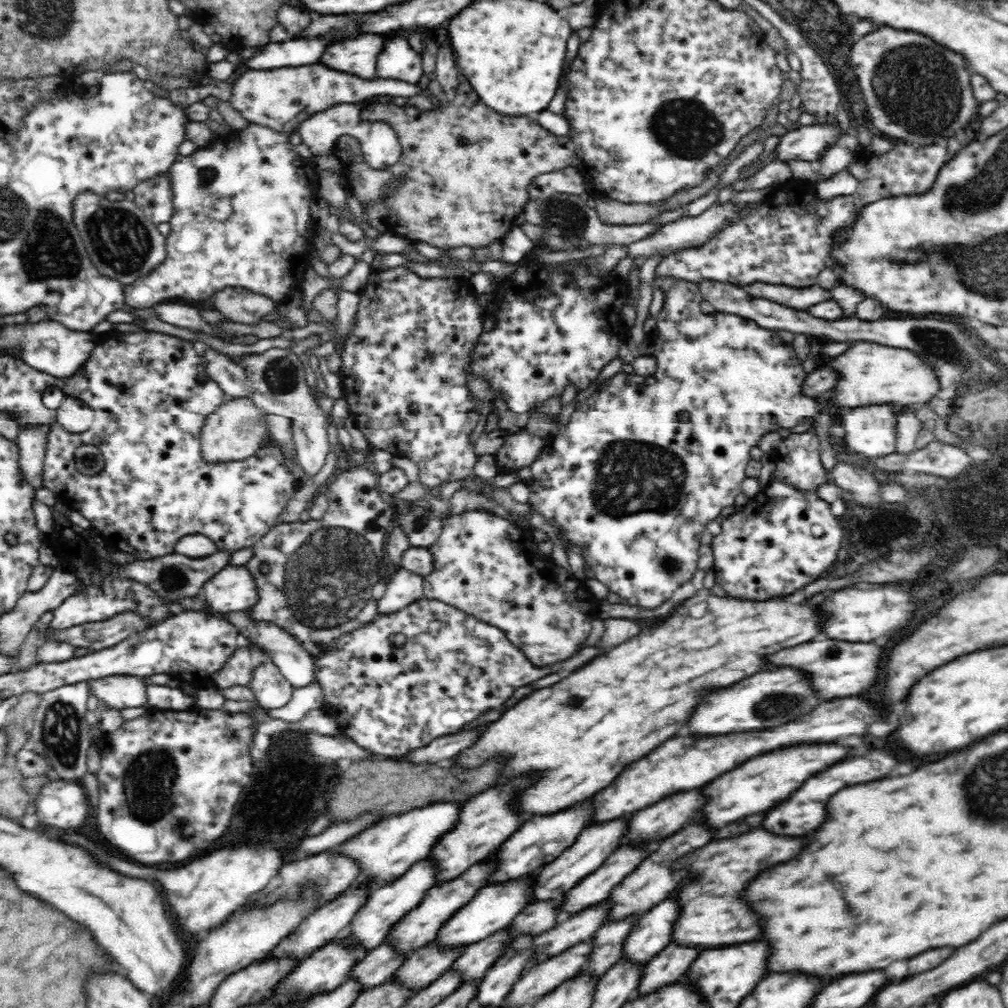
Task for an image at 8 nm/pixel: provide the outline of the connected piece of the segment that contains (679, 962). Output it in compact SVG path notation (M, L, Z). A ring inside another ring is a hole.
M672 941L644 966L638 988L640 996L657 992L661 987L677 982L704 949L708 948L686 947Z

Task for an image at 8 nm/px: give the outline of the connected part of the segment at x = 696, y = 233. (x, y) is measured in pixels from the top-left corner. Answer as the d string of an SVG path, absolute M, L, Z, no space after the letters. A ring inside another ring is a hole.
M713 203L700 215L694 216L694 218L681 218L675 222L668 223L659 228L655 234L630 244L626 257L632 260L644 259L644 261L650 261L653 257L661 257L664 260L664 258L678 254L678 252L684 252L688 248L700 248L700 246L706 244L706 241L712 240L718 232L722 232L726 226L732 226L732 223L742 222L742 220L750 218L754 209L755 204L752 203Z

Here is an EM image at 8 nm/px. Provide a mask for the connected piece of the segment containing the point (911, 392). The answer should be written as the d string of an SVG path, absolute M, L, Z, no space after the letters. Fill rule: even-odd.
M854 341L850 350L832 360L830 366L841 374L835 386L835 398L836 404L845 408L884 403L915 408L916 405L928 405L934 397L947 395L939 385L935 368L908 349Z

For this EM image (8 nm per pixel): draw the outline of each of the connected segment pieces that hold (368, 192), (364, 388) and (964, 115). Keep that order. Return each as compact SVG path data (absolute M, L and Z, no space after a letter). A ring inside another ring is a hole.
M465 79L456 88L456 94L452 96L452 102L449 105L444 105L438 109L432 109L431 111L423 111L418 107L412 105L406 105L400 107L394 105L394 103L380 104L374 103L361 110L361 117L366 121L378 121L383 120L388 123L398 135L399 143L402 147L402 153L398 162L394 166L388 166L384 171L377 171L372 168L363 158L363 154L360 152L359 144L356 139L348 137L346 135L338 138L334 148L334 155L340 160L343 168L343 184L362 206L371 205L376 201L382 200L388 190L391 190L389 194L394 195L391 198L390 203L386 203L386 217L384 218L384 224L387 227L387 231L396 237L415 242L427 242L429 245L438 247L440 250L446 251L447 249L459 248L462 246L468 246L472 249L488 248L492 242L502 241L508 232L515 226L515 219L523 212L523 207L531 200L529 193L529 186L532 181L540 175L556 172L563 168L570 167L572 159L576 156L576 145L573 144L569 135L556 136L549 130L546 130L543 126L538 124L538 121L533 116L522 115L521 117L502 117L502 115L496 114L490 106L486 106L484 102L476 94L476 91L472 88L472 85ZM392 180L397 180L397 187L390 187Z
M404 267L394 269L374 269L368 277L368 282L358 294L360 302L356 315L355 325L351 337L345 342L342 352L342 366L338 374L341 378L342 396L346 399L349 414L356 421L358 430L368 442L370 448L386 450L396 458L409 458L418 468L418 483L424 485L424 489L433 490L440 487L442 483L453 480L460 481L473 474L473 468L478 462L479 456L476 453L476 440L471 440L470 435L478 426L481 413L477 409L476 401L468 389L467 368L474 360L474 349L477 340L480 338L482 323L485 319L486 310L478 303L477 295L474 292L470 280L463 278L425 278L418 276ZM416 404L415 409L410 407Z
M884 26L852 46L850 64L858 76L874 132L894 143L941 144L956 130L965 129L978 111L966 60L918 32Z

